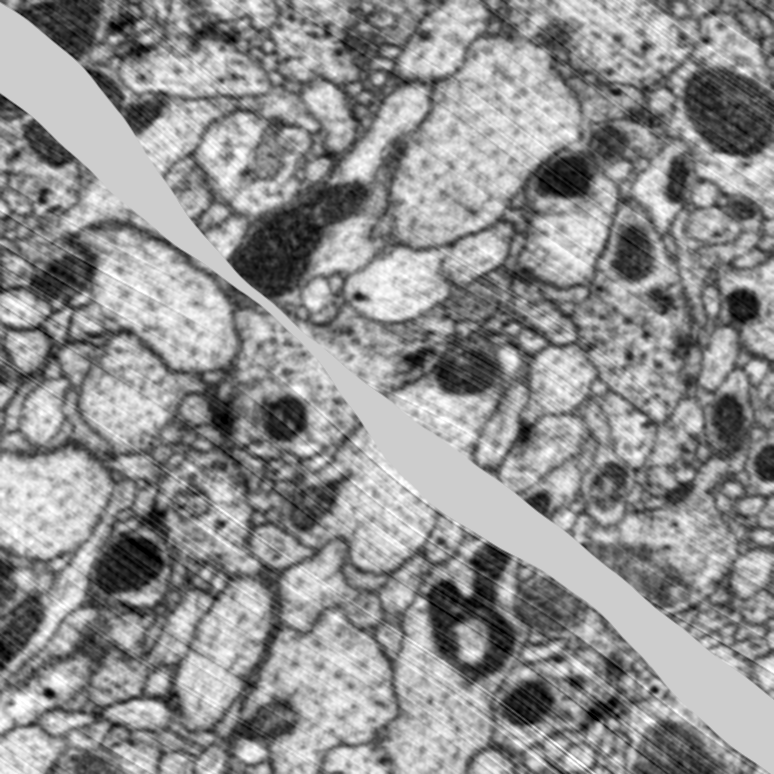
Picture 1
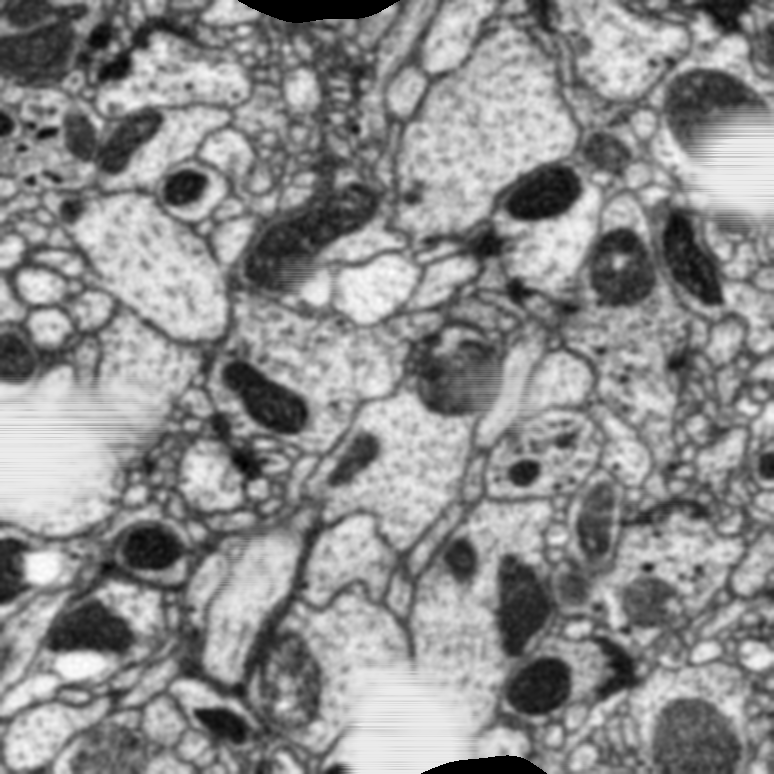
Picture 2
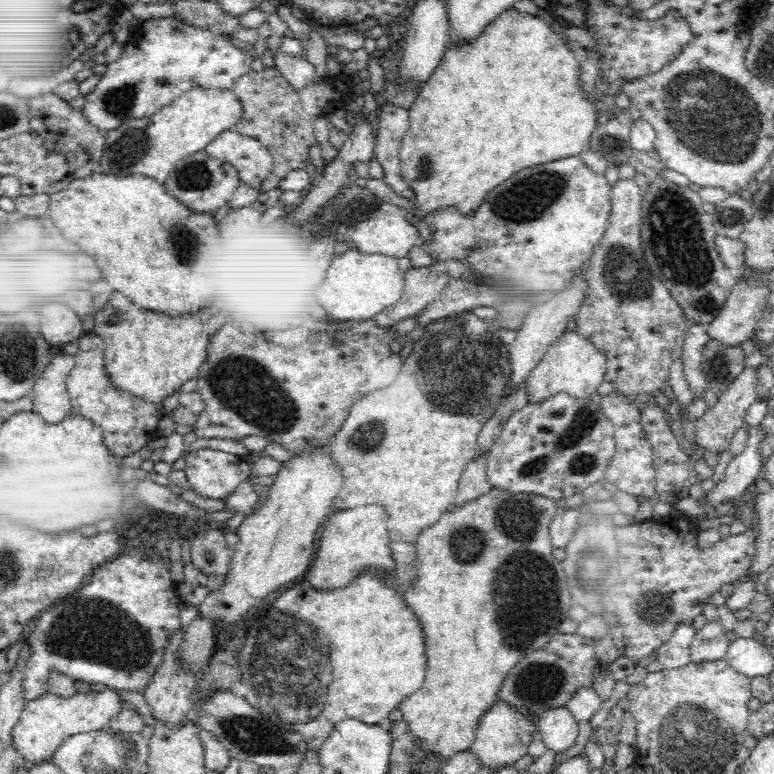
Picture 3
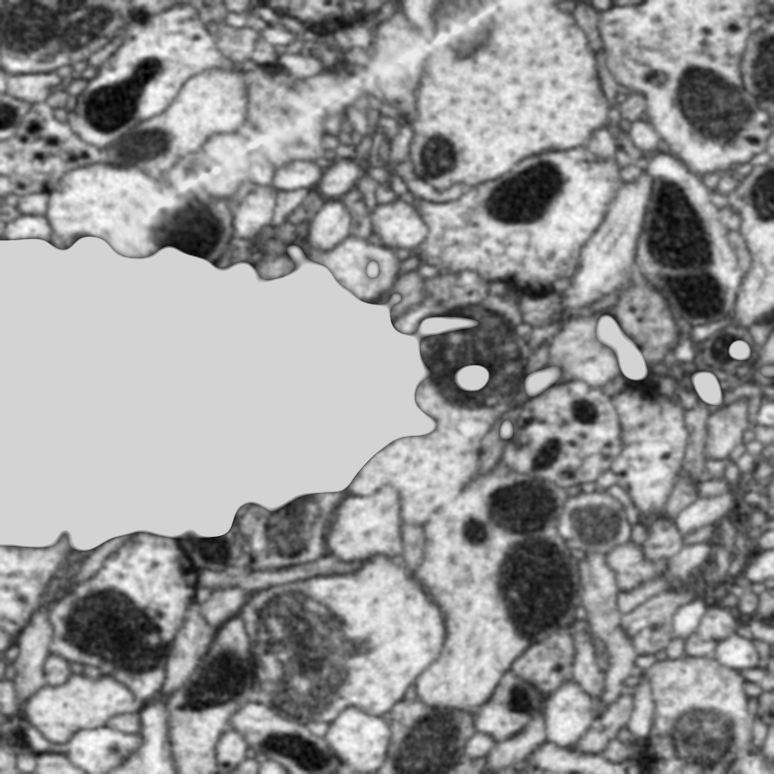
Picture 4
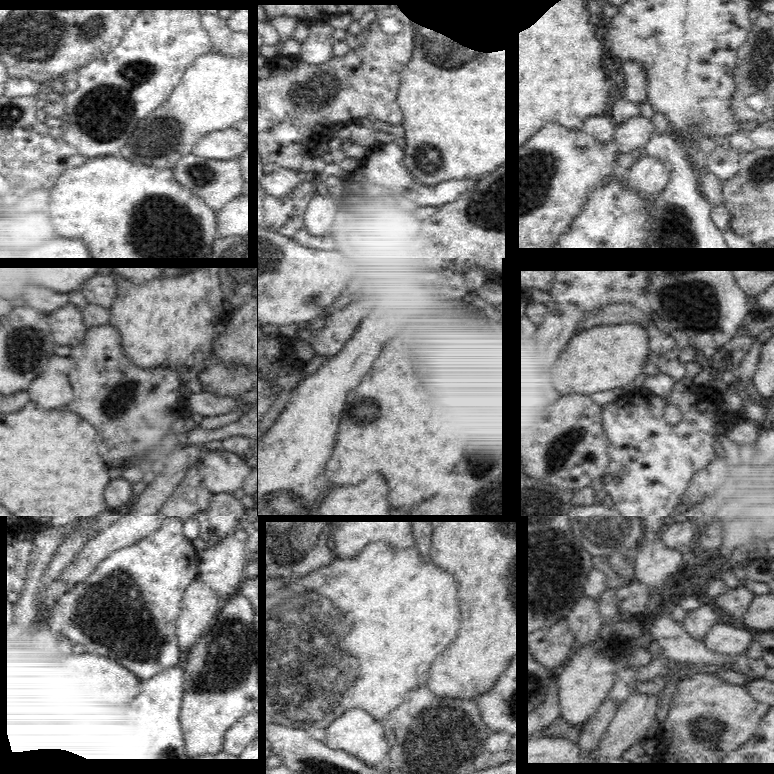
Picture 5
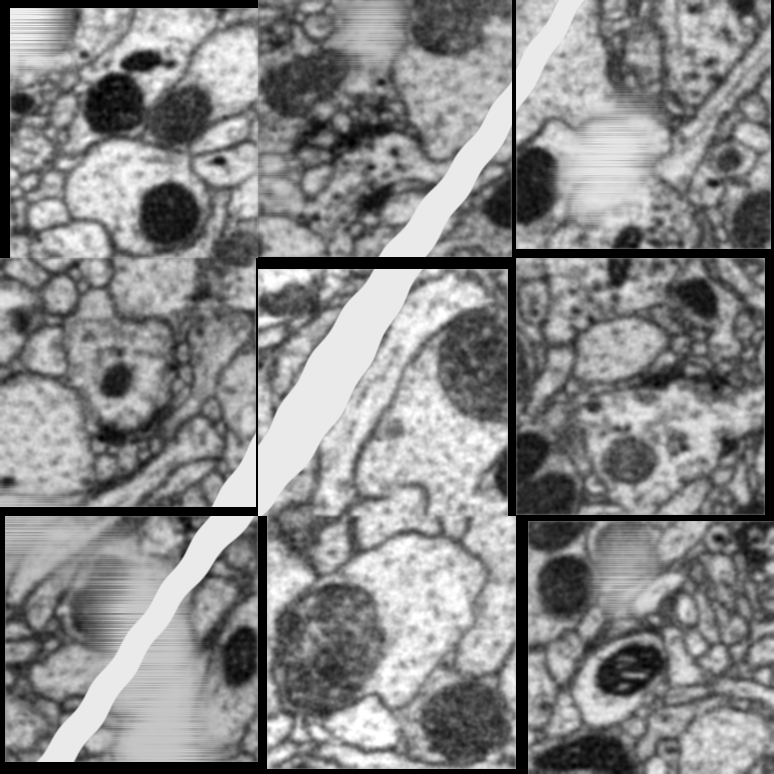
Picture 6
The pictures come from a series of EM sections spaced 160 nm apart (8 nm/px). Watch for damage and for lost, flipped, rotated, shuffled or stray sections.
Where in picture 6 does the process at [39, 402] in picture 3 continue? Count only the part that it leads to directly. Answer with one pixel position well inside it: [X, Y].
[44, 355]

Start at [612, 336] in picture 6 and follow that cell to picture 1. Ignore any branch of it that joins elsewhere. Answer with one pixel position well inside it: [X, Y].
[559, 378]

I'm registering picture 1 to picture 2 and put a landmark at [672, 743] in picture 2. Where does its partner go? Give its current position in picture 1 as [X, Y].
[653, 764]

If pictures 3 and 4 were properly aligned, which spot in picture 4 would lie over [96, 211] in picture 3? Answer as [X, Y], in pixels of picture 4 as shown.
[91, 216]

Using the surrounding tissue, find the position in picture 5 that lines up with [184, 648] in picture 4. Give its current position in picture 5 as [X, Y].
[184, 636]

